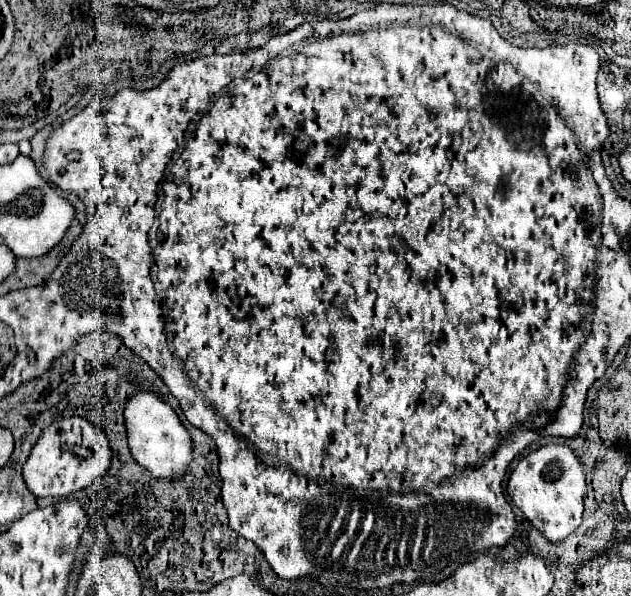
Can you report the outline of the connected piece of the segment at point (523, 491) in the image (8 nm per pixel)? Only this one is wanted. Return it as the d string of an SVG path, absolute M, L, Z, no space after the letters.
M545 445L519 461L509 477L507 493L549 543L559 543L581 525L585 497L585 465L569 447Z

